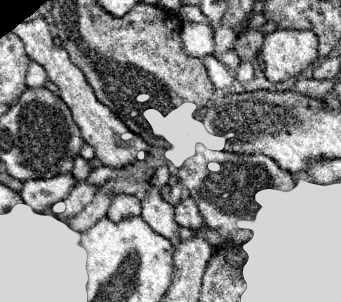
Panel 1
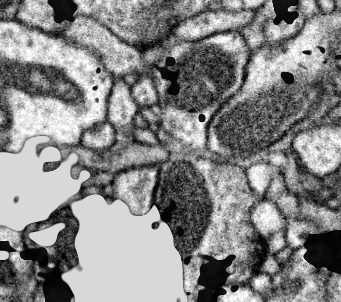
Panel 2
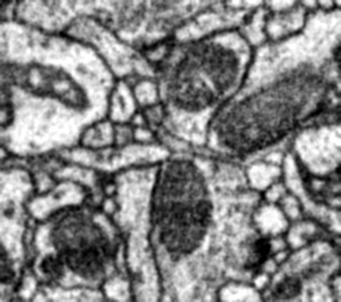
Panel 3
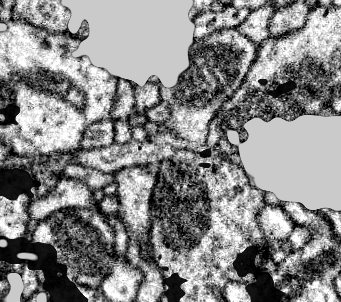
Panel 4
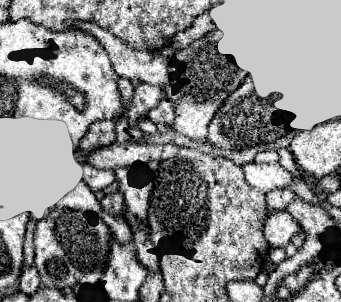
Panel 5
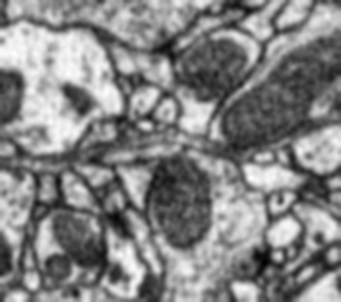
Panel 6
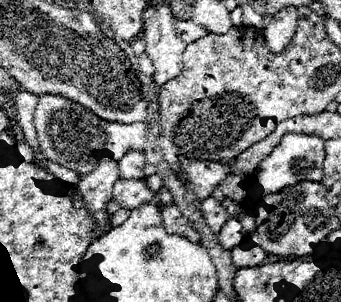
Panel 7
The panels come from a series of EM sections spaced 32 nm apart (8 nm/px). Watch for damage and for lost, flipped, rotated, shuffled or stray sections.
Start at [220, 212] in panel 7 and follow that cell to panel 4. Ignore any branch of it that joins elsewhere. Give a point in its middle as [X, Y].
[95, 180]

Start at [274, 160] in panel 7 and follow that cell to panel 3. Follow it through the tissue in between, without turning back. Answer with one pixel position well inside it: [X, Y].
[119, 289]

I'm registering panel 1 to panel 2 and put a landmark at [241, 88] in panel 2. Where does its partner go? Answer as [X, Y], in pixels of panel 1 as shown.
[264, 153]

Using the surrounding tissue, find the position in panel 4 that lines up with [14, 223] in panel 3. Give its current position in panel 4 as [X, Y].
[14, 223]

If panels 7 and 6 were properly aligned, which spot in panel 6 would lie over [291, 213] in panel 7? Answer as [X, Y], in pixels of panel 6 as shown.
[73, 245]

